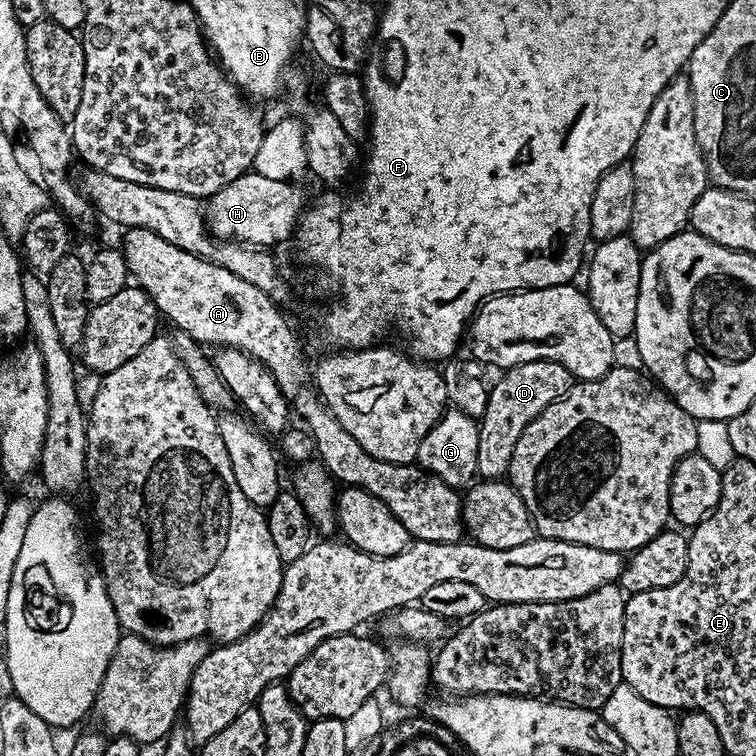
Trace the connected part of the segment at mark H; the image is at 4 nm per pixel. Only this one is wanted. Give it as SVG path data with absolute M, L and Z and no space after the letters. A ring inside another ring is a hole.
M251 170L243 172L230 186L222 186L222 190L207 197L208 231L218 240L234 240L265 250L271 249L271 244L291 241L306 207L304 192L298 185L291 180L277 182L274 178L262 178L262 174Z

